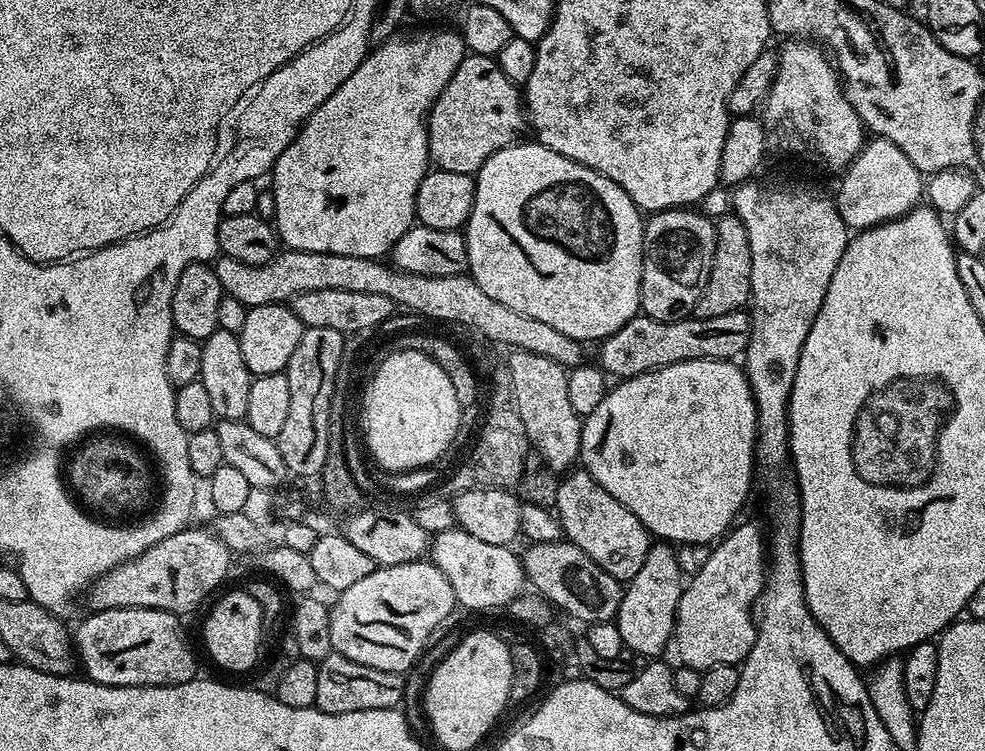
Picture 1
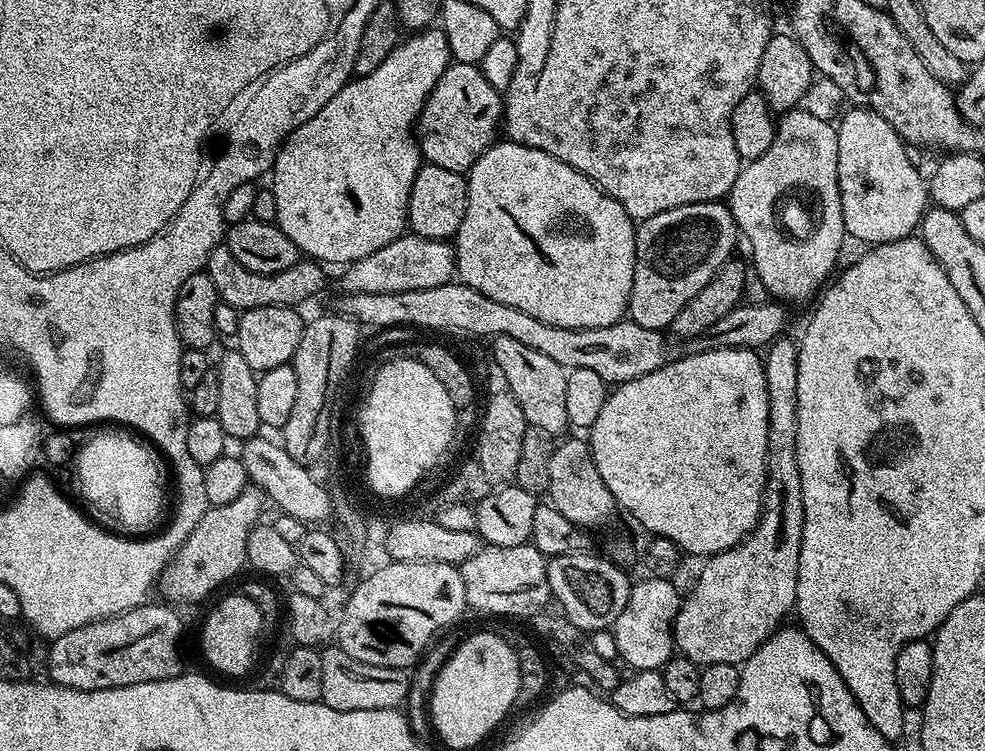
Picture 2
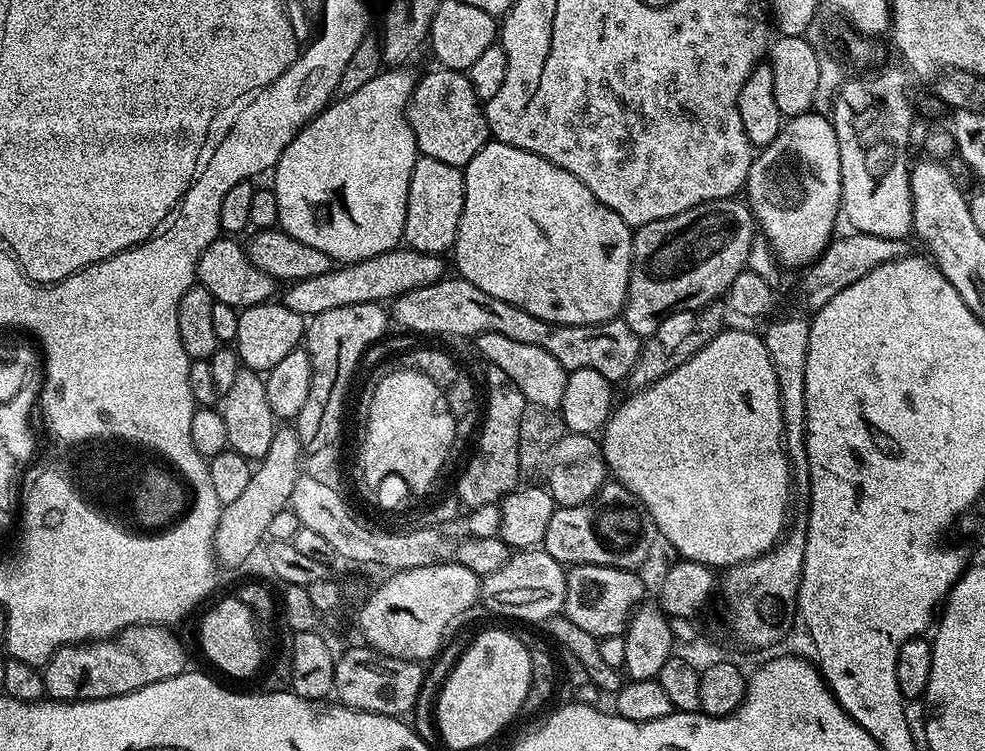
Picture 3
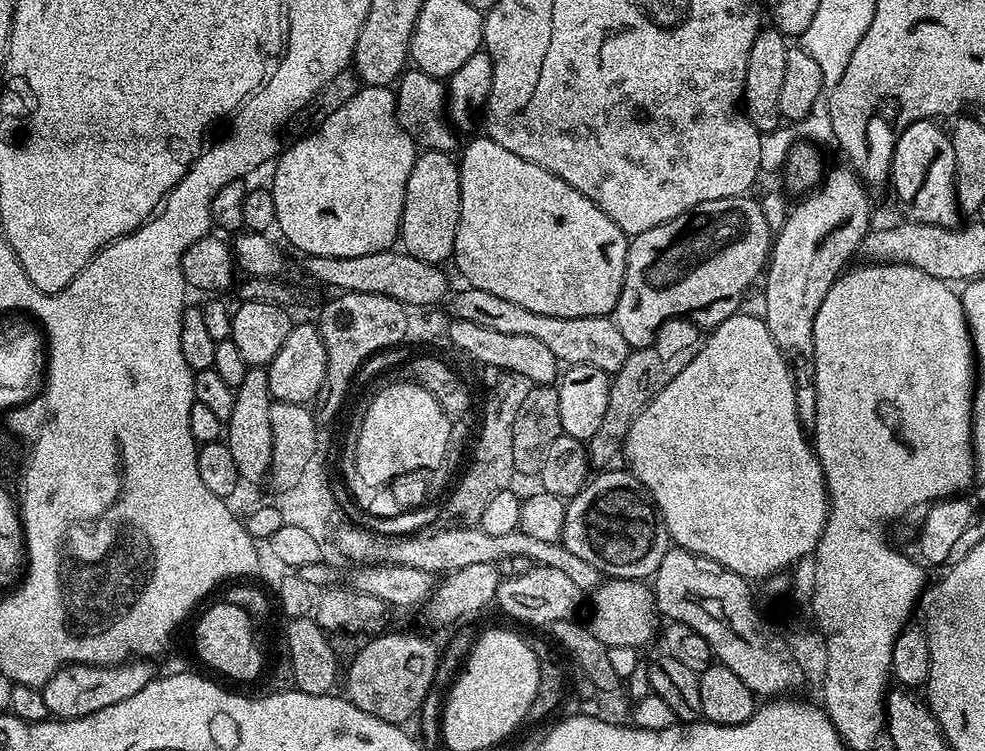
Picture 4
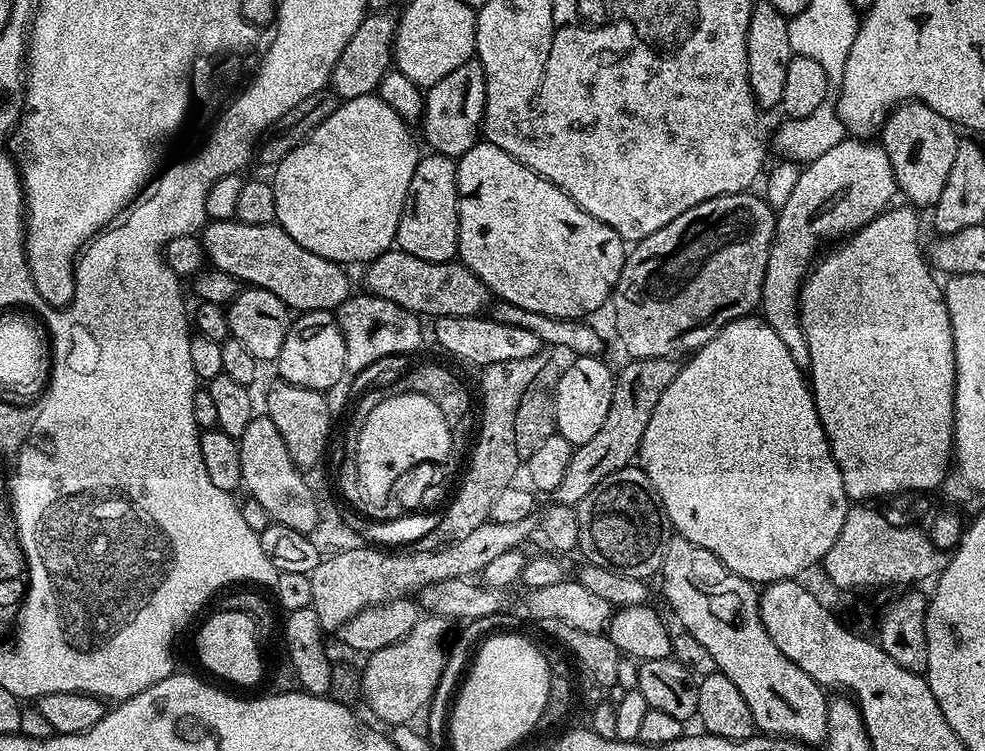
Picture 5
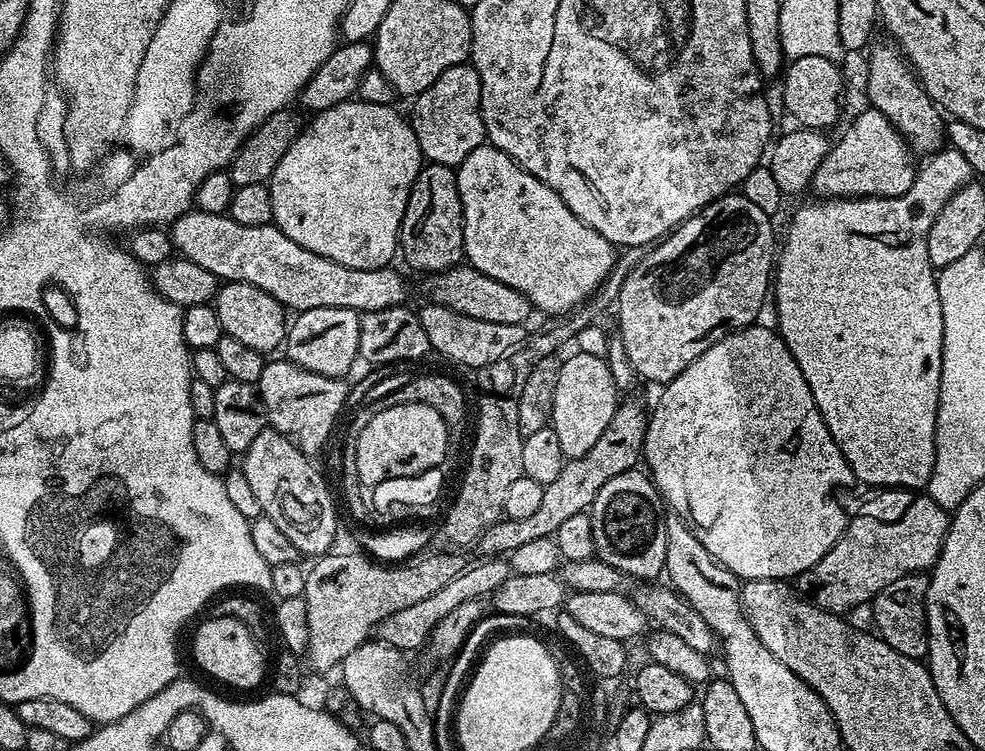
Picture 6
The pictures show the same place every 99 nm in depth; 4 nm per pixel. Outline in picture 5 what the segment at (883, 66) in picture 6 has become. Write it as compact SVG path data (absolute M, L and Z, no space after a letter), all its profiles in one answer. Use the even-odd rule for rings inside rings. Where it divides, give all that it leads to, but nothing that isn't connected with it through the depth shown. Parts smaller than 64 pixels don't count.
M905 102L891 112L882 129L882 143L890 158L890 166L896 175L896 186L908 195L907 203L912 206L928 204L934 206L946 186L950 166L958 154L956 148L957 125L938 110L919 102Z

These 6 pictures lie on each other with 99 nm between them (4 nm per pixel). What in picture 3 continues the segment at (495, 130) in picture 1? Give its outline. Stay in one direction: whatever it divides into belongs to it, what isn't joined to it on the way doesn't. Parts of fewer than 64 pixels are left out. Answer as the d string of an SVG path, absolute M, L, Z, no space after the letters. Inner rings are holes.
M433 67L433 72L428 72L424 77L417 79L412 85L412 93L408 99L408 121L412 127L412 133L416 139L416 151L420 156L429 156L430 158L438 158L438 162L446 162L450 166L463 169L464 165L469 164L474 158L474 154L478 154L478 150L482 150L485 144L489 143L490 133L488 130L488 120L484 116L484 110L481 100L474 94L474 88L467 75L464 72L455 72L452 68Z

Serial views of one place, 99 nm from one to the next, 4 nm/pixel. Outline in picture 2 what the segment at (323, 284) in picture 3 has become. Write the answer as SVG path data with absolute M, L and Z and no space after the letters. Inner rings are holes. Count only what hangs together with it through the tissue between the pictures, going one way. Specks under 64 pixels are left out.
M405 234L394 238L390 246L366 254L366 258L347 265L340 276L340 292L344 294L394 294L406 290L430 290L434 286L453 283L456 276L456 249L447 240L422 238Z

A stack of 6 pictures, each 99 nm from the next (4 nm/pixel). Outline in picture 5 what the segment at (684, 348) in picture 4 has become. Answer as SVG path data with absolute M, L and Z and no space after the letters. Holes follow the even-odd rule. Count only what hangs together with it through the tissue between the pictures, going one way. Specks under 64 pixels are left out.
M675 359L667 360L638 360L627 361L618 379L612 385L610 410L606 410L606 422L602 422L602 430L590 438L590 442L577 444L573 447L570 466L566 468L566 475L562 482L558 482L554 493L555 503L571 504L582 502L602 478L610 478L618 470L629 467L640 455L642 434L646 434L646 426L650 426L650 414L654 414L654 406L658 406L658 398L674 382L680 372L681 365Z

